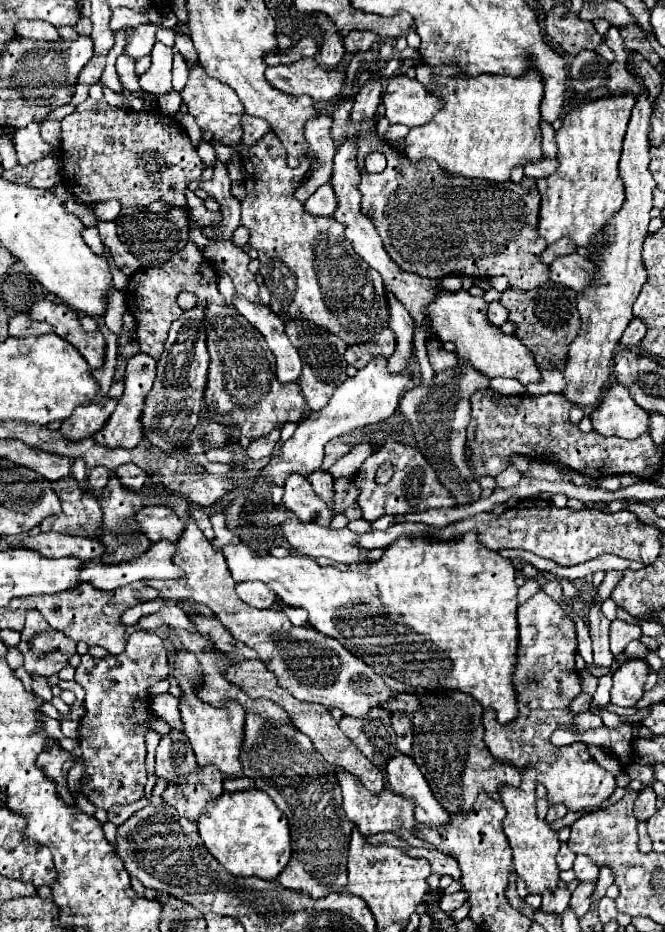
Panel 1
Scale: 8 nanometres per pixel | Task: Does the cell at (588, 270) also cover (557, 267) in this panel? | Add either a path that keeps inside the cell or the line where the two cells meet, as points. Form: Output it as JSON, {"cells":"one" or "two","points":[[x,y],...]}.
{"cells":"one","points":[[574,279]]}

